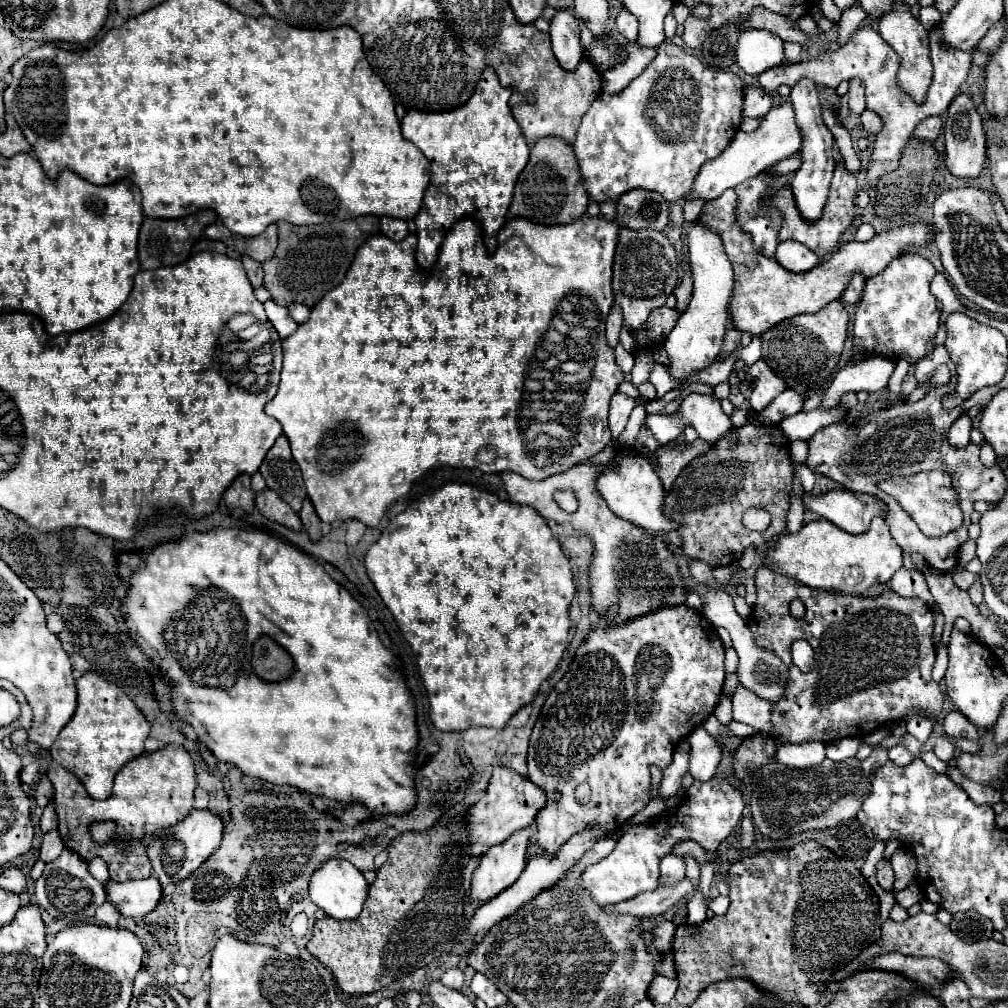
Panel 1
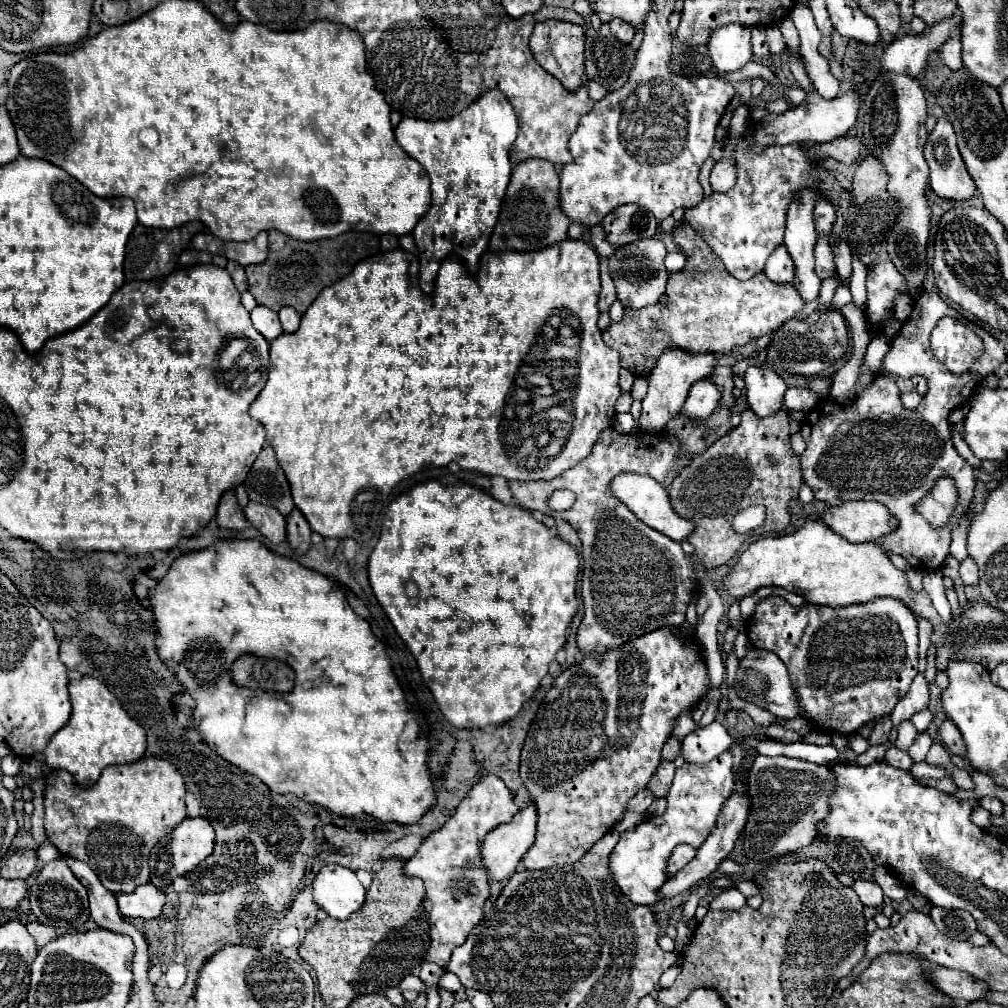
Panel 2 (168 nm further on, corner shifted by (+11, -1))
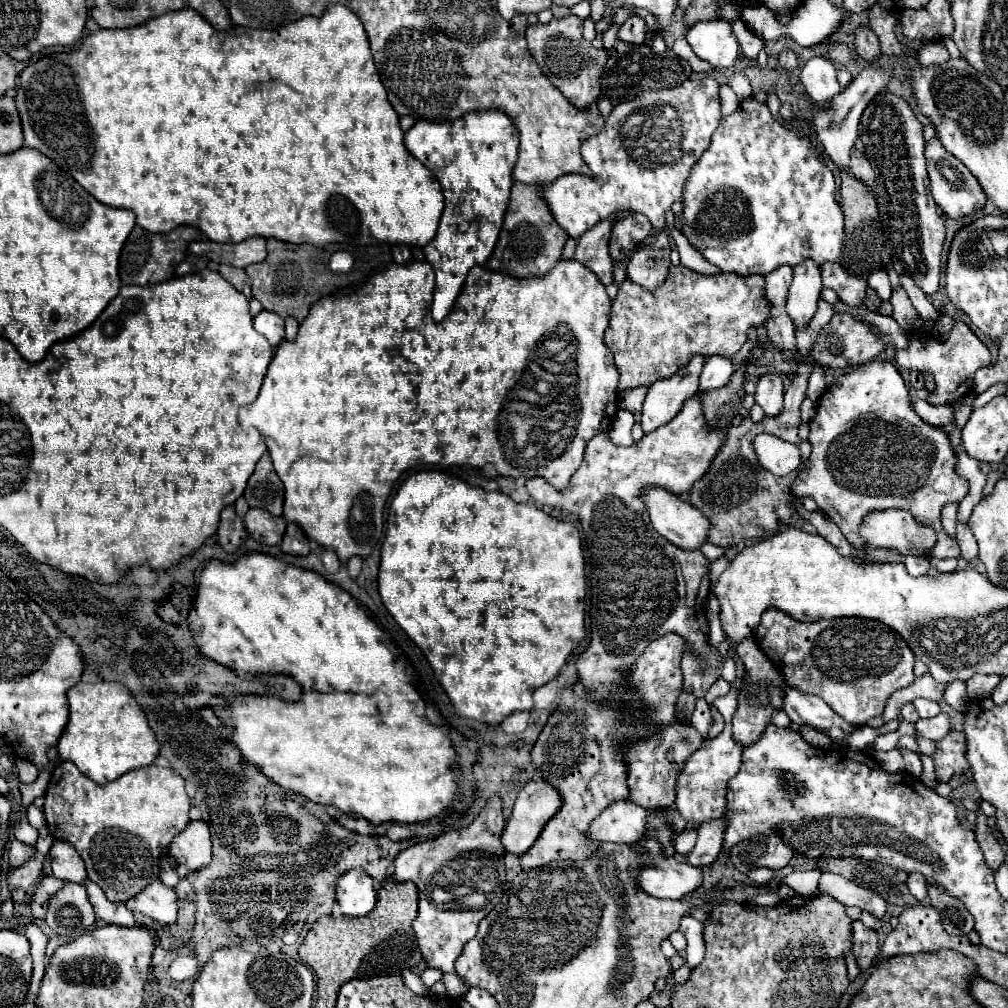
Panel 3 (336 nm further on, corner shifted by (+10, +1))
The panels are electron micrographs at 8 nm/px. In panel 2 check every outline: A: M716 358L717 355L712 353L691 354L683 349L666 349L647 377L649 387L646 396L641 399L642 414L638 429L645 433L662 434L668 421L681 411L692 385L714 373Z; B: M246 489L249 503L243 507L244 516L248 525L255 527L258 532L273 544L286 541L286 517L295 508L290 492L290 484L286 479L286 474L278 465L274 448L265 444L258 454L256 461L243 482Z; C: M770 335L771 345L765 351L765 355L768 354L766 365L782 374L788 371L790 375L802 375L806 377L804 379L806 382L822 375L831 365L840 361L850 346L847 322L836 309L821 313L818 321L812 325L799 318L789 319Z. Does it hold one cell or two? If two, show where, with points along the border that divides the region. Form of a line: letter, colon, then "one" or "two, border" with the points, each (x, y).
A: one
B: two, border (249, 501), (273, 506), (285, 517)
C: one

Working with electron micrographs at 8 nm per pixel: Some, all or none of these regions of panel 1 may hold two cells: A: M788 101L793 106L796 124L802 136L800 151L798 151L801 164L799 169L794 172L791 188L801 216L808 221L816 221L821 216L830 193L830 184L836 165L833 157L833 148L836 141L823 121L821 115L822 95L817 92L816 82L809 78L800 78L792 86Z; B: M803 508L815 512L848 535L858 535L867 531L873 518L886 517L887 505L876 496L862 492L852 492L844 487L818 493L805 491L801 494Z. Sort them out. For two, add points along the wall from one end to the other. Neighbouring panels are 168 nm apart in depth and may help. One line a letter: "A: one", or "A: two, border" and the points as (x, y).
A: one
B: one

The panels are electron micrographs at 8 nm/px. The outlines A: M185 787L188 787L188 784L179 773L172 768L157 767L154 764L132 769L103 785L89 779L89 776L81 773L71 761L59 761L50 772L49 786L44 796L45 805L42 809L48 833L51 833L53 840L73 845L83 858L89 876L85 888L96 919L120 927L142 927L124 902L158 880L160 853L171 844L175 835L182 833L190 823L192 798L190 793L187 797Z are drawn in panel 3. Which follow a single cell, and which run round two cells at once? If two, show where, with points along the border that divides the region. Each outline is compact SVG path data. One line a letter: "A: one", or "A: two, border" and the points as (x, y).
A: two, border (89, 880), (95, 883), (109, 900), (123, 902)

